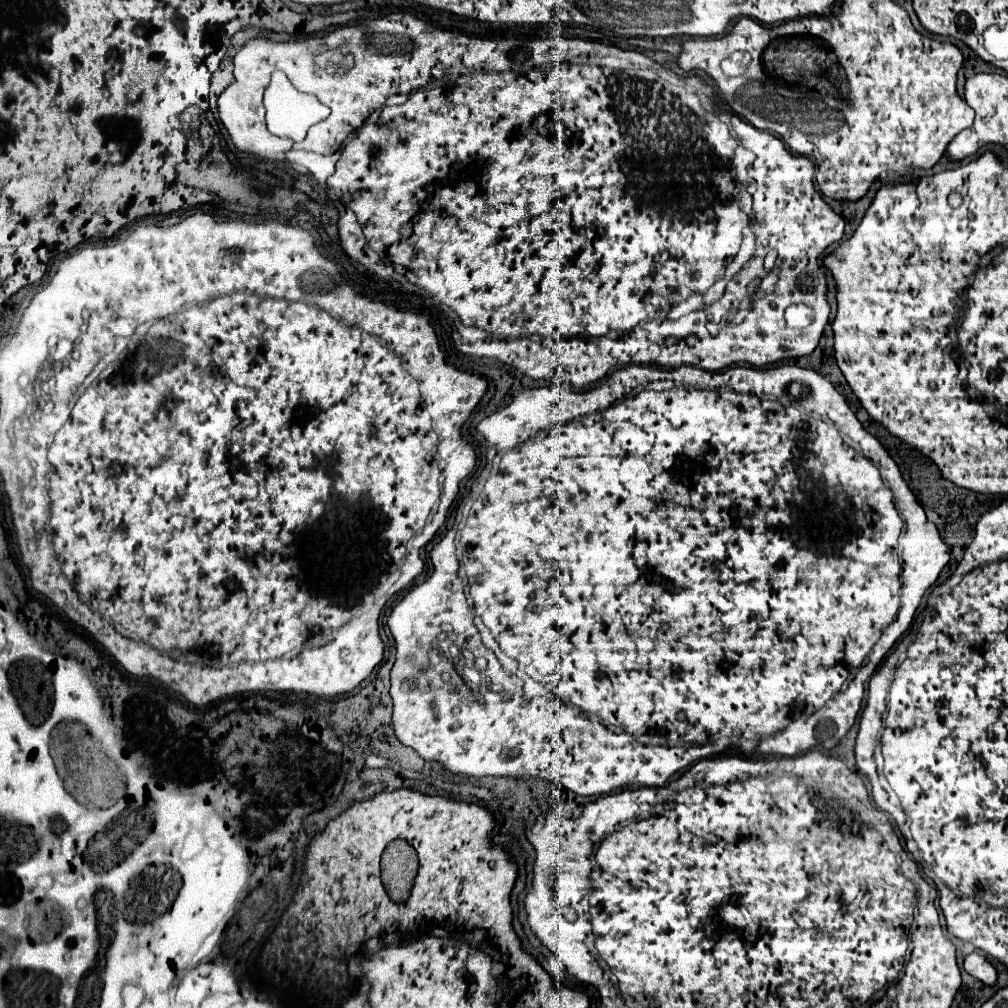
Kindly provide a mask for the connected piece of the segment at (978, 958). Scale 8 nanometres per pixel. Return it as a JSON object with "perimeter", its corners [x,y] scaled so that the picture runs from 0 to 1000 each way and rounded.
{"perimeter":[[[965,944],[965,946],[957,948],[957,956],[955,958],[957,958],[957,962],[965,970],[973,972],[975,976],[985,978],[989,974],[989,962],[987,962],[987,958],[983,956],[983,952],[979,948],[975,948],[971,944]]]}

